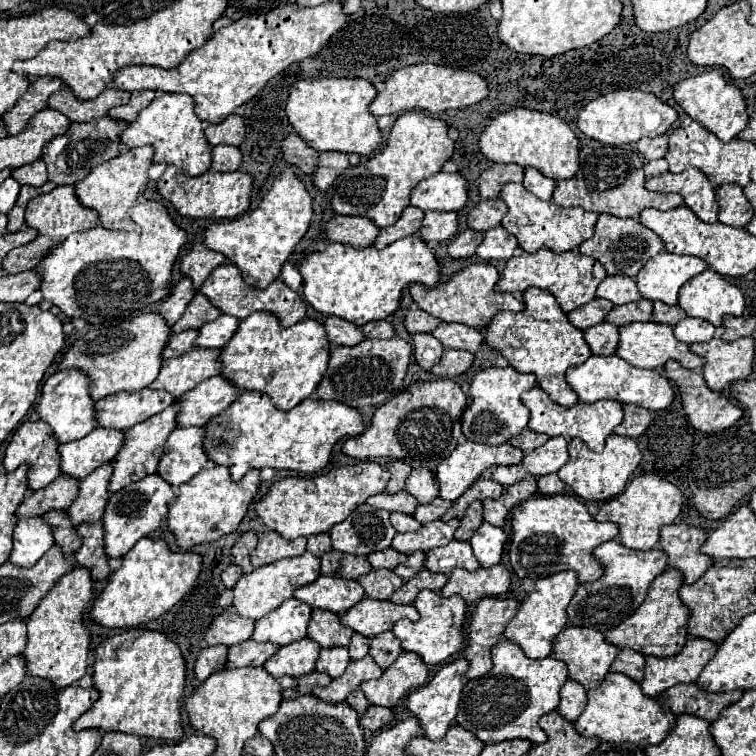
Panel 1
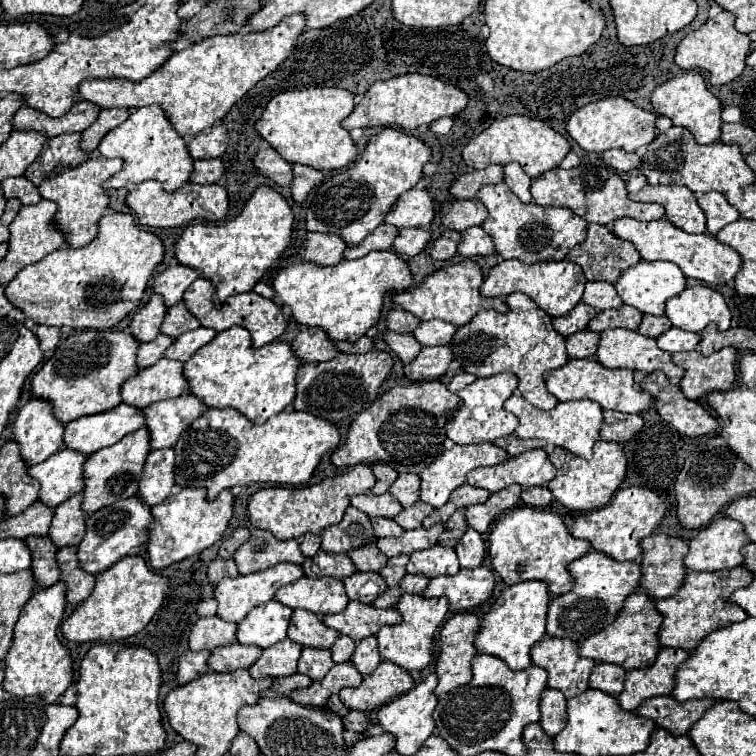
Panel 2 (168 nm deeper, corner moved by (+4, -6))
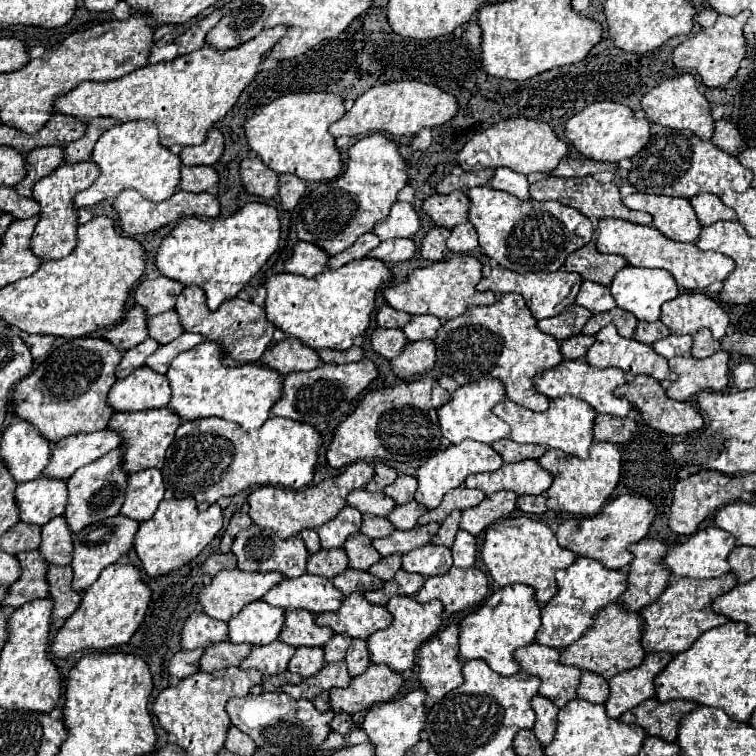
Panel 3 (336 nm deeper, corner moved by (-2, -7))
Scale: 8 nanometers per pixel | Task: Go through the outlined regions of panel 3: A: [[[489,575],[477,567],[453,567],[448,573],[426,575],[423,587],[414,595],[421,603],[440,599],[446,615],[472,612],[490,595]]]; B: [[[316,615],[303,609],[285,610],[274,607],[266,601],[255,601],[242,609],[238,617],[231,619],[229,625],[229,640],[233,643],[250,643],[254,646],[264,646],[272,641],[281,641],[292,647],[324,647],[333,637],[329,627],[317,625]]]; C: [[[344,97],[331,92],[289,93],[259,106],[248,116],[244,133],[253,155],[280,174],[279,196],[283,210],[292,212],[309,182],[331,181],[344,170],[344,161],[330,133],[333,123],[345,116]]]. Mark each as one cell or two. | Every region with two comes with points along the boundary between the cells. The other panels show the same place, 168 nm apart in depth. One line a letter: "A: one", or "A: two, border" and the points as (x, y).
A: one
B: two, border (285, 610), (284, 623), (278, 634), (278, 640)
C: two, border (280, 174), (289, 172), (304, 178), (308, 182)

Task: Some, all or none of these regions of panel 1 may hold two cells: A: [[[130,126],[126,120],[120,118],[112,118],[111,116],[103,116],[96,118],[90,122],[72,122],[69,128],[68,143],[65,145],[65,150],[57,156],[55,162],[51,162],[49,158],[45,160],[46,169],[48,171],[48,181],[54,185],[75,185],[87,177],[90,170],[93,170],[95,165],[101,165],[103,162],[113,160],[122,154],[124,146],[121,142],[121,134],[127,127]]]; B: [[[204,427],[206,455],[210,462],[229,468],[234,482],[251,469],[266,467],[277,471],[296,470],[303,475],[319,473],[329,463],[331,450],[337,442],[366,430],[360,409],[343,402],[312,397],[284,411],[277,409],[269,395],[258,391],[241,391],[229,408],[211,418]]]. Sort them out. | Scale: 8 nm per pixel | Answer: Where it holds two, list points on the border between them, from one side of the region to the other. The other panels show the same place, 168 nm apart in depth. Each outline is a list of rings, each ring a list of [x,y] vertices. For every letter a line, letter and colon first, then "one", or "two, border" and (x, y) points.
A: one
B: one

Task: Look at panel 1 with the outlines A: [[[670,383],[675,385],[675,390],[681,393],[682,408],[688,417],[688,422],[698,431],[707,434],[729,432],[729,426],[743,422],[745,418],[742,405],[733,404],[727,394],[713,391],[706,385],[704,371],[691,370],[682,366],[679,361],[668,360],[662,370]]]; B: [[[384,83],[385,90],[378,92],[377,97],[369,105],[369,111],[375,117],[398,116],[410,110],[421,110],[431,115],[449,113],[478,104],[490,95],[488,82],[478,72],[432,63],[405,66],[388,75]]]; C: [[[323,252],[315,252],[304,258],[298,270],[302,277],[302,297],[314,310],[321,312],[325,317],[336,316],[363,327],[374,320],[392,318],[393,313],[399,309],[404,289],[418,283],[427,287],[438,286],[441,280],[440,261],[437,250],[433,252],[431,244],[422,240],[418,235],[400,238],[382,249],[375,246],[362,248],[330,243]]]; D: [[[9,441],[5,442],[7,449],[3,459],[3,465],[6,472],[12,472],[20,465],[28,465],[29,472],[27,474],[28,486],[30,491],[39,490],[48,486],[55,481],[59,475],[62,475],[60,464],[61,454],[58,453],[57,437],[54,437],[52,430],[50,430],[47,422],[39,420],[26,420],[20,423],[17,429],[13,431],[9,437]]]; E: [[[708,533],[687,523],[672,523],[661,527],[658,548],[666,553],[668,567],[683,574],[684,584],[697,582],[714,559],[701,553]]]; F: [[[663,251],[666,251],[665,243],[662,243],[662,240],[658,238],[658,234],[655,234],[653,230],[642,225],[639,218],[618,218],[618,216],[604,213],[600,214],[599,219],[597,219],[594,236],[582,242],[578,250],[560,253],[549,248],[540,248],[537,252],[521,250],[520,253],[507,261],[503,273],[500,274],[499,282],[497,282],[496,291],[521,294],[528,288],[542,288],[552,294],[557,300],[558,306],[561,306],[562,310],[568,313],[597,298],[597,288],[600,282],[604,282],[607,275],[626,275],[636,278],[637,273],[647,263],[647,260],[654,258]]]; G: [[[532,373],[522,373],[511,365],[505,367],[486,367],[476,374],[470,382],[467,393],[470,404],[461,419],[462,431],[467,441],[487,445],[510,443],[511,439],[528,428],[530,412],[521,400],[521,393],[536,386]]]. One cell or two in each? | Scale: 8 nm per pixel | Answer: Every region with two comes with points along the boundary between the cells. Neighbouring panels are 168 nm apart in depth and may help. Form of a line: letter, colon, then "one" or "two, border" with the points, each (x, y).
A: one
B: one
C: one
D: one
E: one
F: two, border (578, 250), (594, 257), (603, 266), (607, 274)
G: one

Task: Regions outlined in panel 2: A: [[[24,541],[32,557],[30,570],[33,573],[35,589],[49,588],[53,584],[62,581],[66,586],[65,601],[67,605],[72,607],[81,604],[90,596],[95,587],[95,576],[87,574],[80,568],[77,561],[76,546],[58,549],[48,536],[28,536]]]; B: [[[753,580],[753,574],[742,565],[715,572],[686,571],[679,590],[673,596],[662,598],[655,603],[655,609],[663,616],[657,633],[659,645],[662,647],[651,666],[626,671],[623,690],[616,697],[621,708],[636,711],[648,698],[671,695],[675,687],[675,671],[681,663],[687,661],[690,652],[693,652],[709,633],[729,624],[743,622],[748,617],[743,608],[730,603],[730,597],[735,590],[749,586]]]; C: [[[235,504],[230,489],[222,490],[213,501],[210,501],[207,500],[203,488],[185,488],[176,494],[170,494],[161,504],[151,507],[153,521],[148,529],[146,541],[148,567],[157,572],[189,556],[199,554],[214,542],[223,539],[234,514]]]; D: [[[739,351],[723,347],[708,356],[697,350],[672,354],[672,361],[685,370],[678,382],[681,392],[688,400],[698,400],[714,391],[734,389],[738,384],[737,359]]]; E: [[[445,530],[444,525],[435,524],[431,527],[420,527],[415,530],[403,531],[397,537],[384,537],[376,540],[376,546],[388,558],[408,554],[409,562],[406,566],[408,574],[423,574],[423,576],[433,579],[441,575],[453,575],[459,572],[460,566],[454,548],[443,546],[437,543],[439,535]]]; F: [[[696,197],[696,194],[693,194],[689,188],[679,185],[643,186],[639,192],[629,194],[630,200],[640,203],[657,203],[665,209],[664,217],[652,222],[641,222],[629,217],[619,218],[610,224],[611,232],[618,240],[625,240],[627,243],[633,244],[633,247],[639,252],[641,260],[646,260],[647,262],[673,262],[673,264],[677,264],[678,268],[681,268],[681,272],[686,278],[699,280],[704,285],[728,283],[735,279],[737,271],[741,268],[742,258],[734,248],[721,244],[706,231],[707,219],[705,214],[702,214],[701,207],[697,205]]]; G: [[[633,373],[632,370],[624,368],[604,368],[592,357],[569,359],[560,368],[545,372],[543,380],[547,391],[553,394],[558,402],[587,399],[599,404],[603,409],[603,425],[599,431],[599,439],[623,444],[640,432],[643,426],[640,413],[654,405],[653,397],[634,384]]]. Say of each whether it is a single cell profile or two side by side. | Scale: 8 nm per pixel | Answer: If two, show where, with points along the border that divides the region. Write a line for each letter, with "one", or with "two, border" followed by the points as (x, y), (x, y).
A: two, border (58, 549), (54, 554), (54, 559), (60, 569), (60, 580)
B: two, border (662, 647), (681, 647), (689, 652)
C: one
D: one
E: two, border (437, 543), (428, 548), (413, 551), (409, 555)
F: two, border (663, 217), (674, 227), (689, 233), (706, 232)
G: two, border (603, 411), (605, 409), (613, 409), (625, 413), (639, 414)

